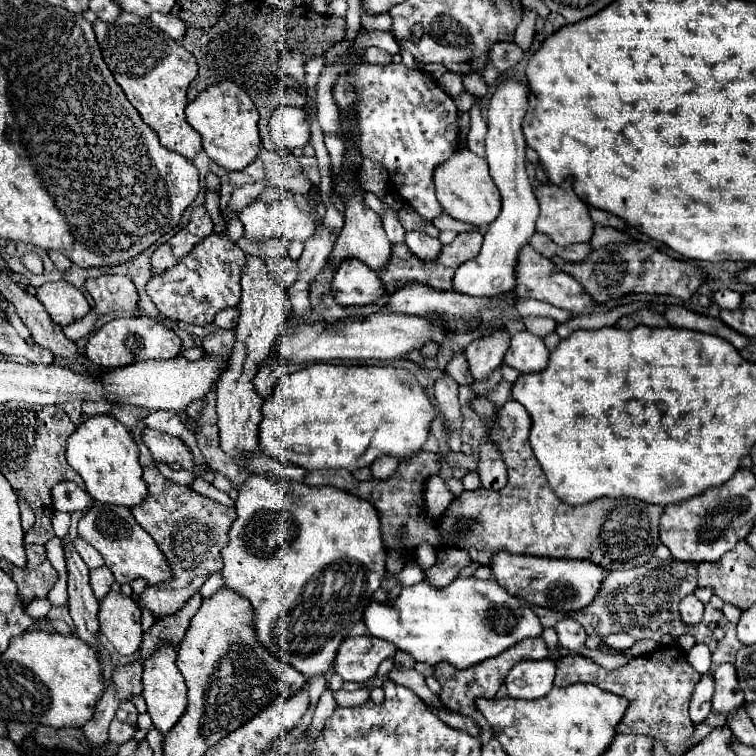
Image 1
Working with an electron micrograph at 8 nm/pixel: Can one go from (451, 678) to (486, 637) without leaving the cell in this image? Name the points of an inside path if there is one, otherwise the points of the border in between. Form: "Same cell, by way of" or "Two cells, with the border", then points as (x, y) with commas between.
Two cells, with the border (434, 666), (446, 662), (453, 665), (456, 669), (469, 669), (472, 665), (477, 665), (486, 659), (497, 657), (505, 653), (506, 649), (512, 647)

